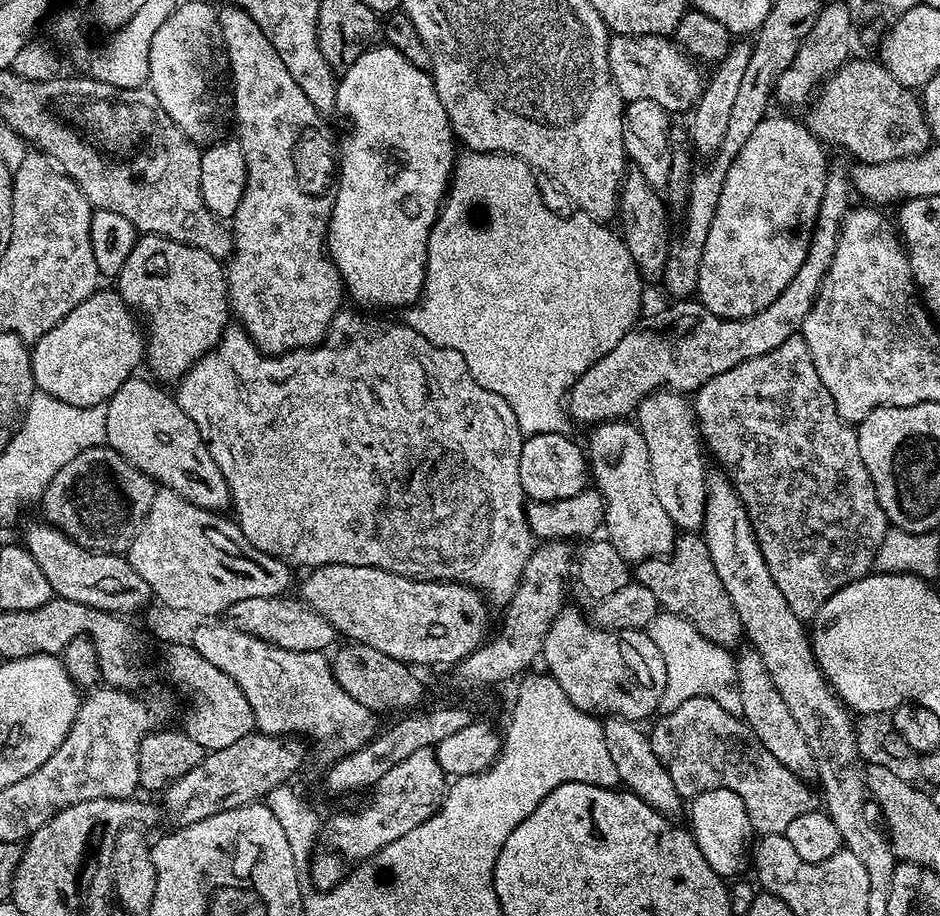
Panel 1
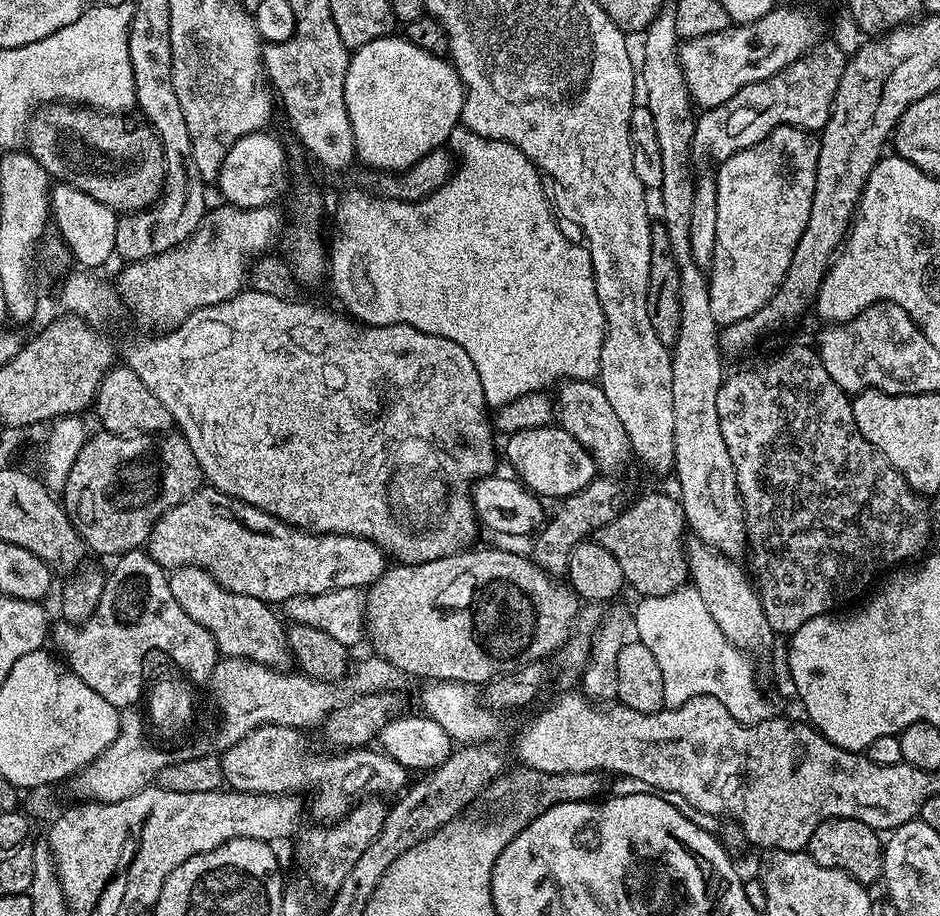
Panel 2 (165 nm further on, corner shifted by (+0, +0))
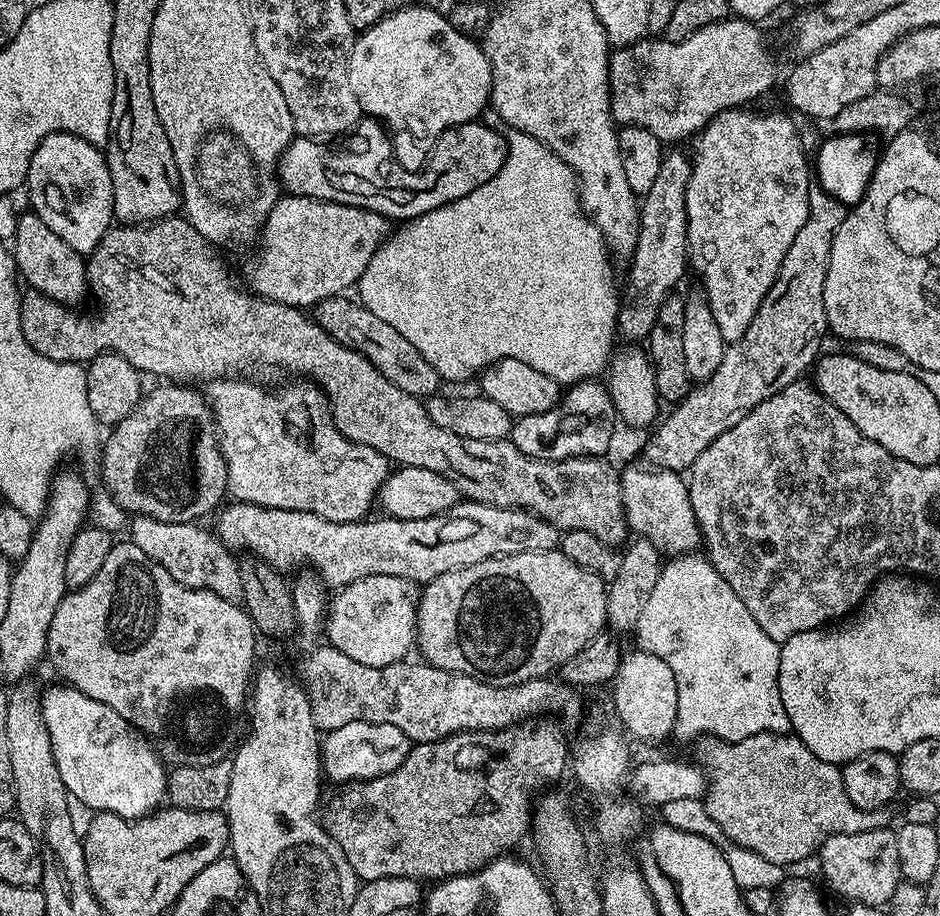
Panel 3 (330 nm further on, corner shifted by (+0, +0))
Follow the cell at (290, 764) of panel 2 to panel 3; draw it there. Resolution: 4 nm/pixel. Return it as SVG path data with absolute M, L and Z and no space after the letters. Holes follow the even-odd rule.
M540 718L535 722L521 722L513 724L510 728L500 728L497 732L459 732L453 736L447 736L438 741L428 741L425 744L413 743L408 749L408 757L390 774L382 774L373 780L348 782L344 788L328 804L328 813L323 813L322 823L324 829L338 842L338 846L346 854L346 862L354 870L357 881L365 882L372 879L386 878L387 876L406 876L419 874L424 876L436 876L435 878L447 878L459 876L465 872L475 872L484 867L492 860L499 860L505 854L513 851L512 847L520 839L527 837L532 822L532 809L534 807L534 795L538 789L552 786L563 772L567 773L570 768L570 742L564 737L564 732L559 728L561 725L552 718Z

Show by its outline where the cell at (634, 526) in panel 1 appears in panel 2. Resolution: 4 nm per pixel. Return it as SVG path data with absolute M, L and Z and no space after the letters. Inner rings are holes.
M566 380L556 390L554 404L558 409L559 427L564 428L566 434L570 434L589 452L601 473L619 473L619 468L630 460L632 447L630 438L626 438L622 422L618 422L618 414L614 414L599 383L590 380Z

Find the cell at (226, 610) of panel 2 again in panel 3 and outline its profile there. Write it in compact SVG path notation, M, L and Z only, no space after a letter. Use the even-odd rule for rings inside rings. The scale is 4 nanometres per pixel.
M133 515L130 520L130 543L138 546L142 554L157 560L182 586L210 590L227 600L240 600L242 594L242 574L237 553L227 548L215 531L199 528L199 523L167 524L149 516Z

